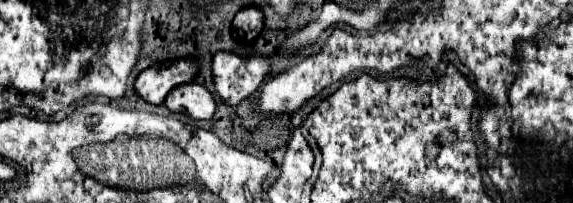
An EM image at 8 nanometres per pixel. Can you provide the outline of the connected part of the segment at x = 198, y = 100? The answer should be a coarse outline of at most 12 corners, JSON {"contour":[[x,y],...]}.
{"contour":[[200,84],[176,86],[164,100],[170,112],[210,120],[214,96]]}

